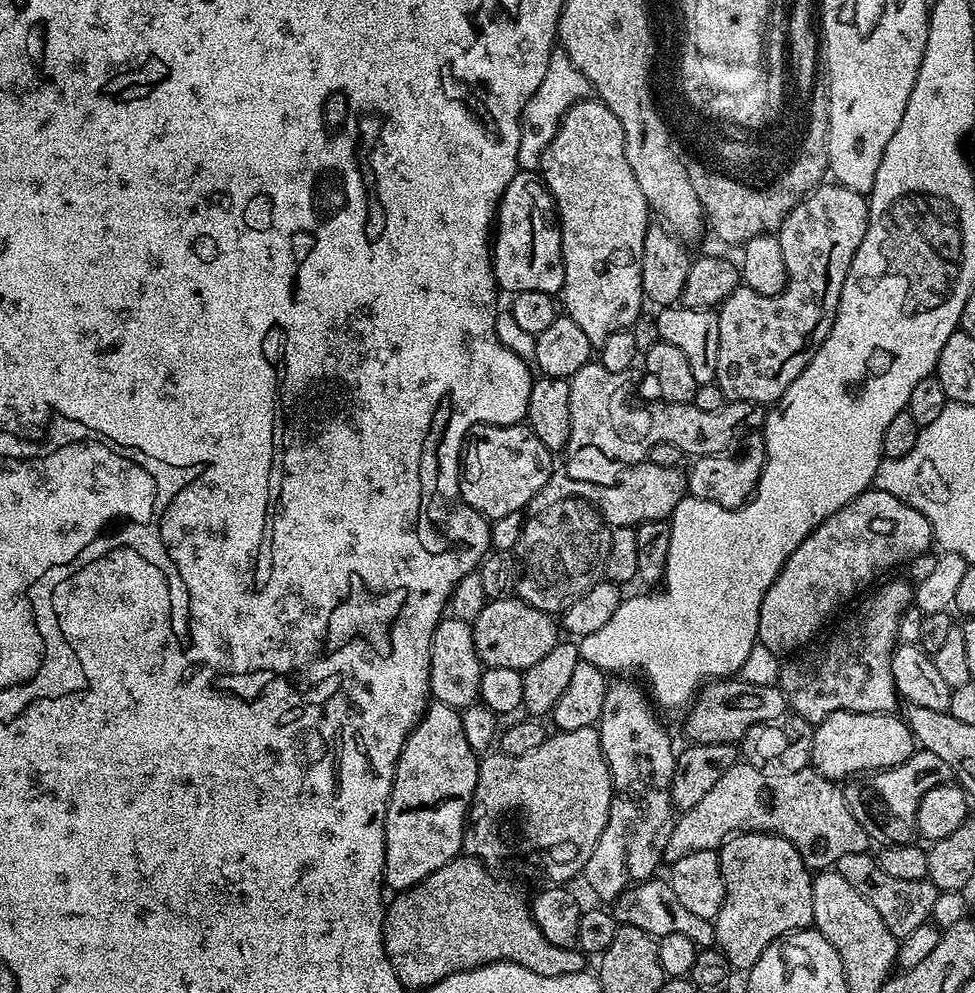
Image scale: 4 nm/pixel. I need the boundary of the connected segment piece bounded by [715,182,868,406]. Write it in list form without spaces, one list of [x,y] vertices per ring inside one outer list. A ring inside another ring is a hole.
[[[825,182],[810,195],[799,200],[778,230],[782,258],[786,258],[786,286],[777,296],[763,296],[737,286],[718,308],[718,370],[715,383],[720,385],[725,401],[745,400],[751,404],[771,406],[806,370],[810,358],[822,346],[834,326],[842,282],[850,262],[868,229],[868,201],[865,193],[850,190],[844,184]]]

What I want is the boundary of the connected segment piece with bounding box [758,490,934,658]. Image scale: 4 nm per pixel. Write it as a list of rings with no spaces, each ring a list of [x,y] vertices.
[[[869,490],[856,496],[846,506],[826,517],[800,543],[798,550],[790,554],[790,558],[774,578],[770,590],[766,590],[766,598],[762,598],[758,614],[758,643],[781,658],[803,649],[813,639],[811,636],[823,626],[824,619],[839,604],[846,603],[863,584],[870,583],[879,572],[884,572],[895,564],[903,565],[918,554],[929,551],[933,544],[930,522],[926,522],[926,518],[918,514],[918,510],[906,506],[906,502],[894,498],[894,494]]]

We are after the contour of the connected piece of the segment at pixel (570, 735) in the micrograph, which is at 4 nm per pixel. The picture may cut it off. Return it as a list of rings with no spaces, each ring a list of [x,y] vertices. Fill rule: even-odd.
[[[595,727],[565,732],[556,730],[553,733],[553,736],[552,733],[545,735],[542,746],[538,746],[538,750],[530,750],[530,754],[488,754],[480,760],[478,782],[472,795],[470,827],[464,833],[463,851],[492,870],[515,856],[520,860],[528,856],[529,862],[548,879],[545,881],[560,886],[568,882],[564,880],[572,880],[583,873],[592,848],[607,824],[613,789]]]

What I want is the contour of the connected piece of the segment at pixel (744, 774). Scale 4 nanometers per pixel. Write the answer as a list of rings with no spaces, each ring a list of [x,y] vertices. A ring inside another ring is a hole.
[[[737,762],[730,766],[730,770],[726,770],[726,774],[722,774],[722,778],[718,778],[718,782],[714,782],[710,794],[705,794],[698,801],[698,806],[683,813],[675,821],[663,859],[671,862],[698,850],[715,852],[722,847],[729,836],[745,830],[770,832],[774,836],[786,838],[796,847],[804,863],[812,870],[831,869],[842,858],[846,858],[846,854],[868,852],[870,848],[866,830],[862,830],[860,823],[854,818],[844,797],[843,787],[837,781],[827,780],[811,766],[798,770],[794,774],[767,776],[746,762]]]

